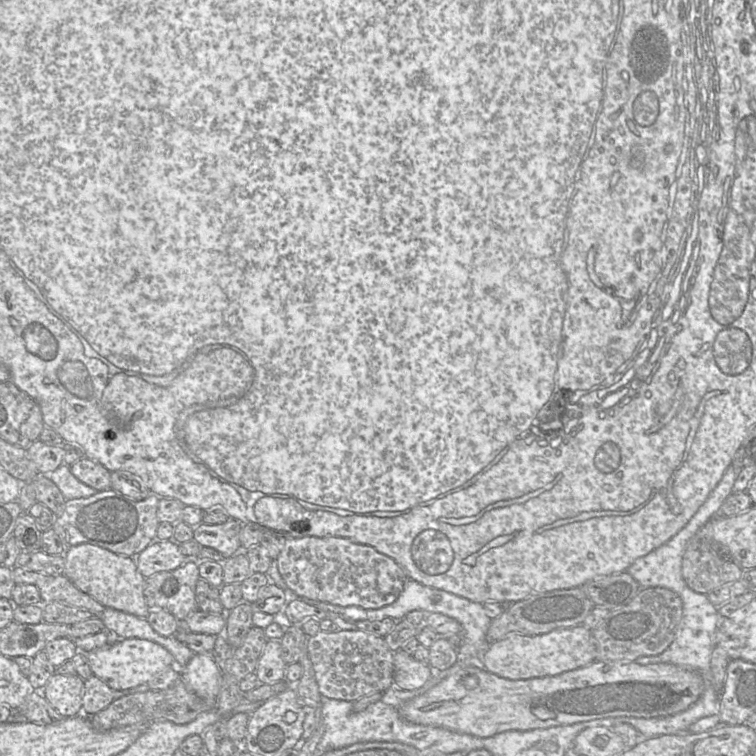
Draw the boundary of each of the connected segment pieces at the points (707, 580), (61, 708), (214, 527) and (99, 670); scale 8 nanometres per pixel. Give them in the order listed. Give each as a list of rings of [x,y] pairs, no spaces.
[[[706,522],[688,542],[682,558],[682,576],[693,591],[707,594],[725,584],[741,578],[743,569],[738,566],[713,539],[712,524]]]
[[[53,674],[41,690],[46,700],[65,718],[82,713],[84,680],[77,674]]]
[[[230,518],[221,524],[198,524],[193,529],[196,542],[203,547],[213,548],[225,559],[232,557],[241,551],[240,531],[242,523]]]
[[[122,638],[112,645],[90,651],[87,654],[93,675],[112,690],[117,691],[147,684],[159,672],[175,664],[174,657],[163,646],[139,638]]]

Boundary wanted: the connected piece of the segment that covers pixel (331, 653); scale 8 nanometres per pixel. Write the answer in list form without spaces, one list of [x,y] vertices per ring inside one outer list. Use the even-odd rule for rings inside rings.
[[[359,629],[320,631],[308,637],[307,653],[322,696],[353,702],[376,692],[384,693],[394,686],[394,652],[389,648],[384,637]]]

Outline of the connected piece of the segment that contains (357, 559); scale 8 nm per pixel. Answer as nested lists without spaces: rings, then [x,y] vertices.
[[[307,536],[283,540],[282,549],[276,560],[283,580],[297,597],[342,607],[379,609],[390,605],[400,596],[408,580],[404,569],[388,555],[370,545],[342,537]]]

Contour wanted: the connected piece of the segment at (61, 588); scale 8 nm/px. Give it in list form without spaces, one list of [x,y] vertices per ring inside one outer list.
[[[14,566],[12,577],[16,585],[35,585],[39,589],[42,603],[61,602],[72,607],[86,609],[95,615],[105,609],[93,597],[79,590],[64,574],[47,575]]]

